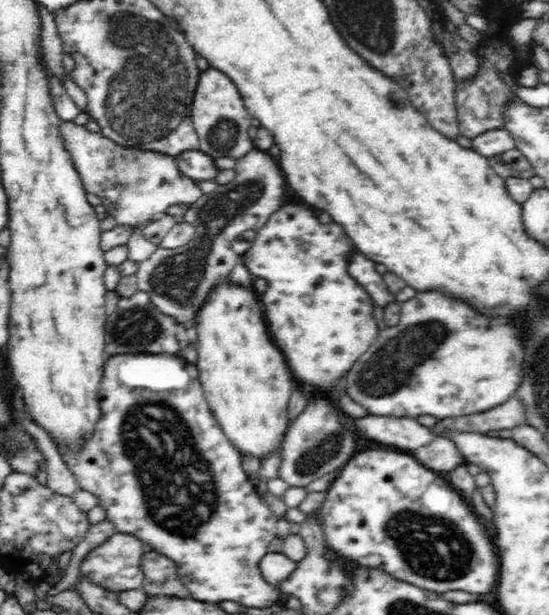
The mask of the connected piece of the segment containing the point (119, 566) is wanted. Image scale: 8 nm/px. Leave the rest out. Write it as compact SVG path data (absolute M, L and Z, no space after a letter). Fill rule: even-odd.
M116 532L103 544L94 548L83 557L80 565L82 576L86 576L91 582L115 592L124 590L142 589L144 574L141 570L141 557L143 554L143 541L132 534Z

